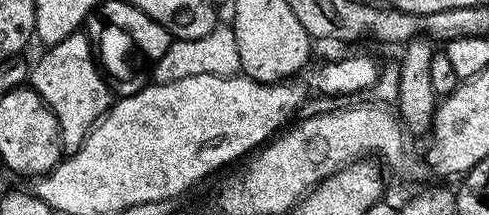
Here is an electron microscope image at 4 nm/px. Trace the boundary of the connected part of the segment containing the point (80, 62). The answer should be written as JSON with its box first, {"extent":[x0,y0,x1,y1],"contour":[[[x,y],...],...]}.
{"extent":[28,35,112,153],"contour":[[[89,35],[69,36],[58,44],[49,45],[45,51],[35,62],[34,68],[32,64],[29,69],[28,84],[56,114],[62,135],[63,153],[78,152],[90,129],[110,111],[112,95],[110,96],[110,88],[106,85],[107,77],[100,71]]]}

